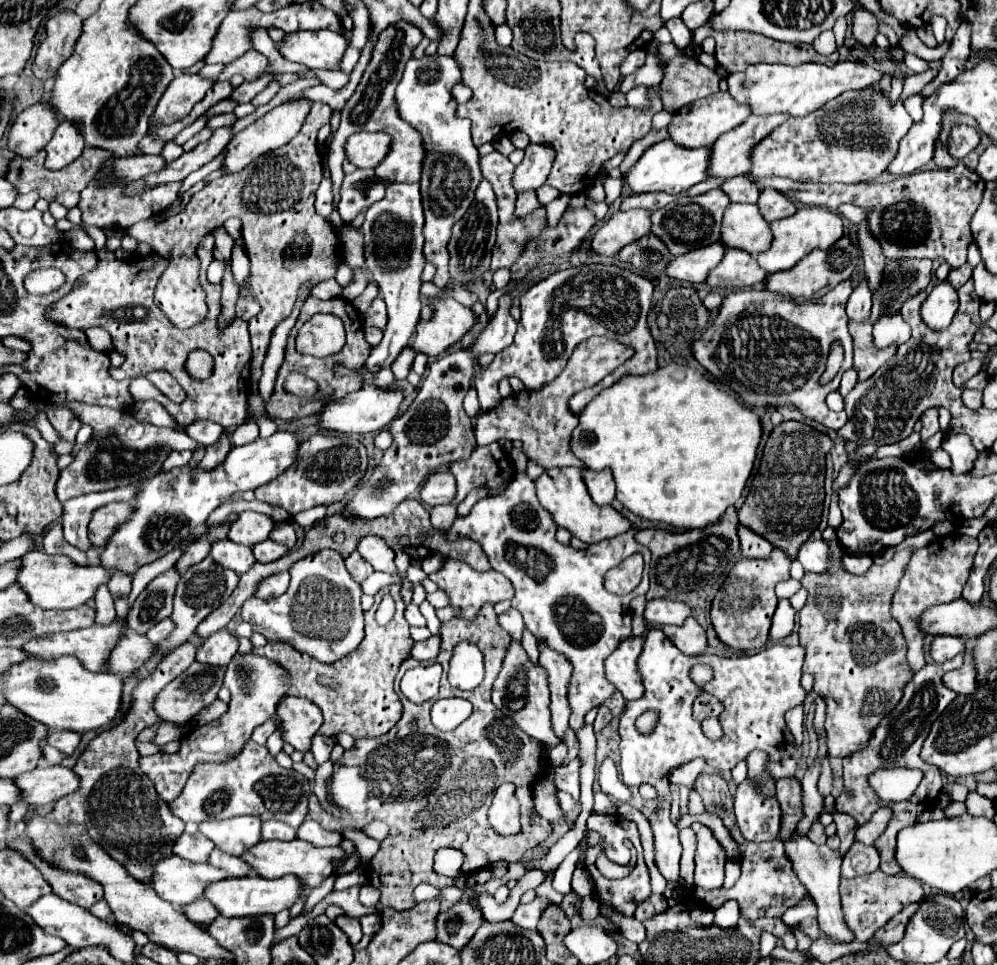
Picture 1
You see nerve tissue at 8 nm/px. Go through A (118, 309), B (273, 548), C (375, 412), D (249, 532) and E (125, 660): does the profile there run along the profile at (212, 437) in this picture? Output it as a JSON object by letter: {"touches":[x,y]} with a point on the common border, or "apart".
{"A":{"touches":[205,419]},"B":"apart","C":"apart","D":"apart","E":"apart"}

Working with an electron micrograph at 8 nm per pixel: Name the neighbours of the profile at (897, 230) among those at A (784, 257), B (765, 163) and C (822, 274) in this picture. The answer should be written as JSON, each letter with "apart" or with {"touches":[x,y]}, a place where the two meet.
{"A":{"touches":[820,206]},"B":{"touches":[818,181]},"C":"apart"}

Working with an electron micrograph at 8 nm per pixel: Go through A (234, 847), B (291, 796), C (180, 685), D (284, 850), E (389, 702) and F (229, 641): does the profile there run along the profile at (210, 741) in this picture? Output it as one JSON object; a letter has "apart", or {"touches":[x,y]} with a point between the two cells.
{"A":"apart","B":{"touches":[204,763]},"C":{"touches":[223,676]},"D":"apart","E":{"touches":[280,666]},"F":{"touches":[230,660]}}

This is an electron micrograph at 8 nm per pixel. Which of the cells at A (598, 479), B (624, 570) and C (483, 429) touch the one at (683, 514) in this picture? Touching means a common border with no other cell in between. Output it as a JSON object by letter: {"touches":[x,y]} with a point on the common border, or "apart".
{"A":{"touches":[612,476]},"B":"apart","C":{"touches":[570,441]}}

